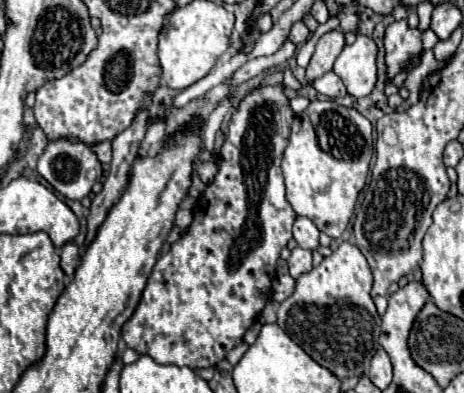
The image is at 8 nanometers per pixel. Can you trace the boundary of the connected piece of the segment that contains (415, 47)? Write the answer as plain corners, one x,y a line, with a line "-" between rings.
406,21
392,23
386,29
384,37
386,47
386,65
388,65
388,77
392,79
398,69
408,63
410,57
418,55
422,51
422,39
418,29
410,29

